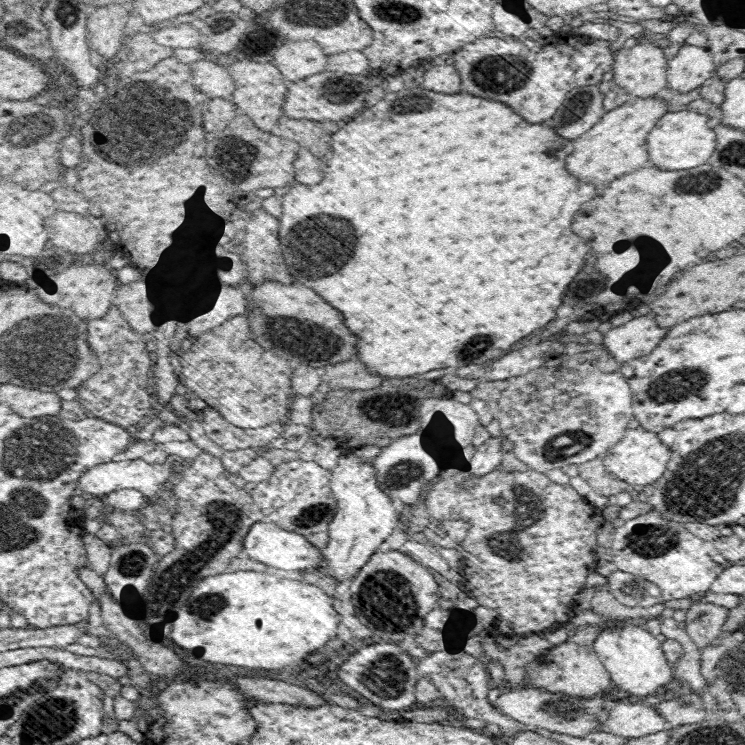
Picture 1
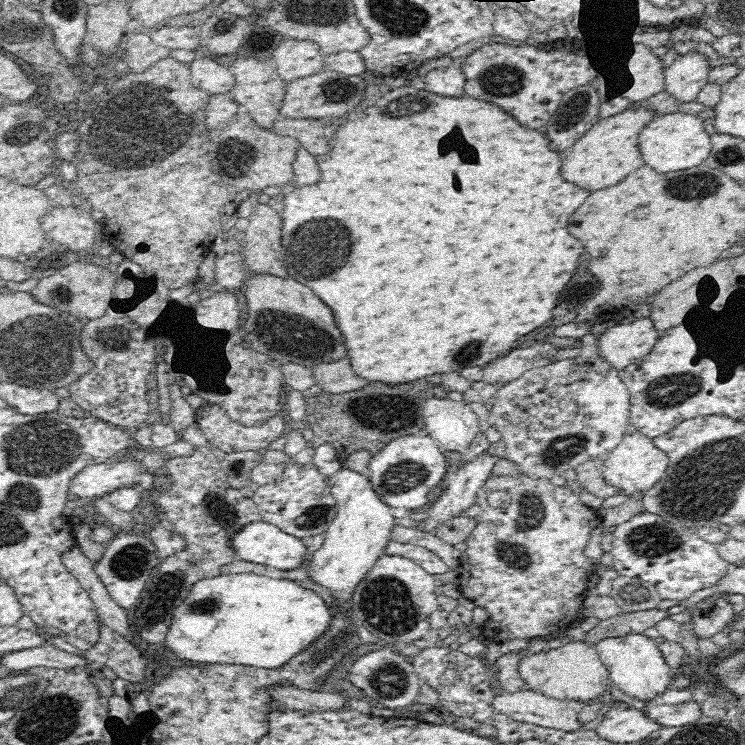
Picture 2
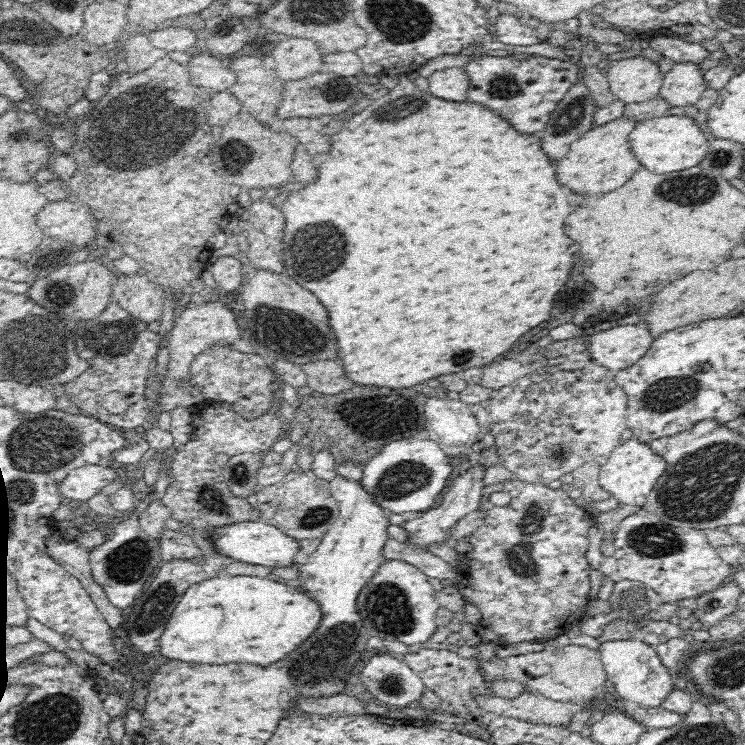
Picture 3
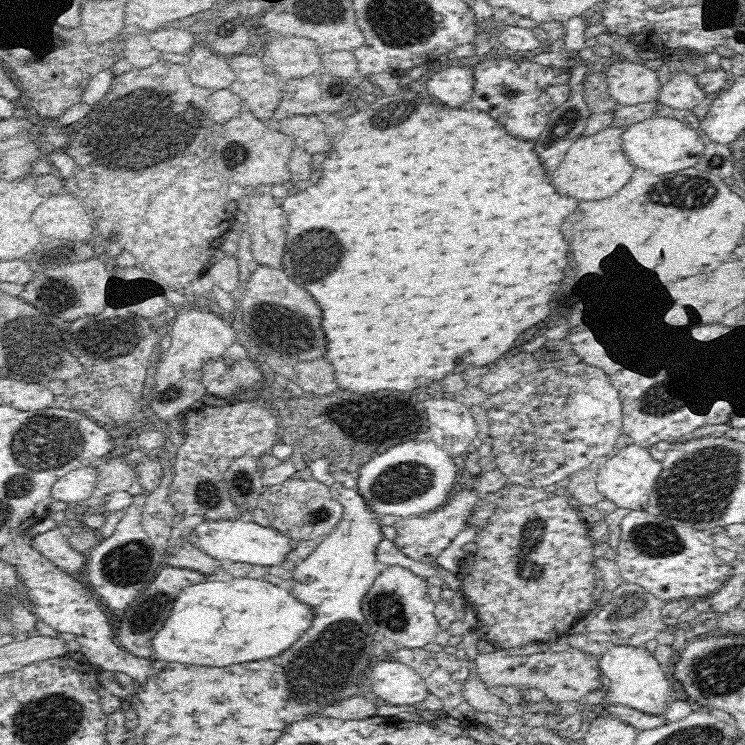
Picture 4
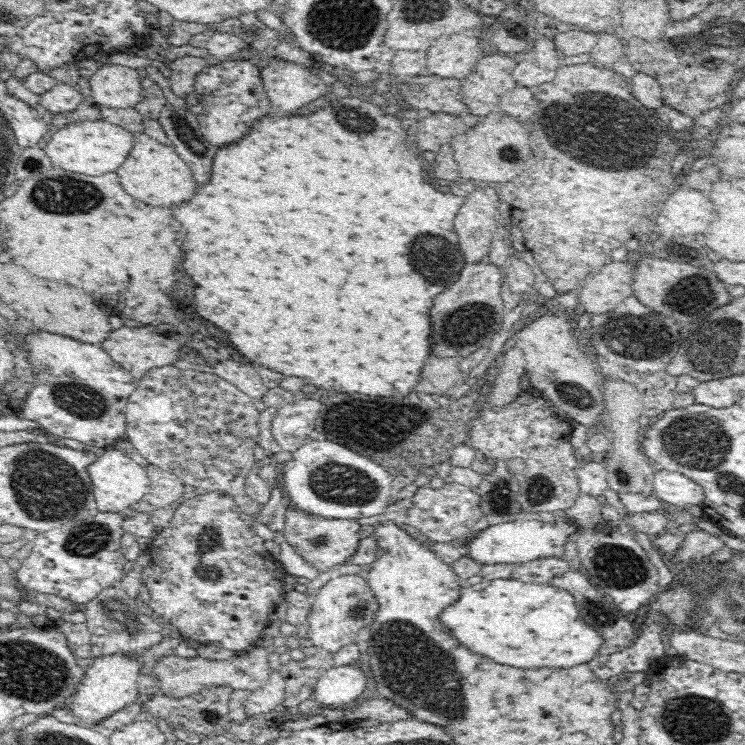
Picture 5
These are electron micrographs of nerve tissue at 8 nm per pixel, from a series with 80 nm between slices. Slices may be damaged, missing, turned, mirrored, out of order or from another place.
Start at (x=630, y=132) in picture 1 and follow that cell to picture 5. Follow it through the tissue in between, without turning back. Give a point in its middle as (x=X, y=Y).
(x=152, y=173)

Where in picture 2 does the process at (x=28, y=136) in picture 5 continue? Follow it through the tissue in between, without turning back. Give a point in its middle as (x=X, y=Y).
(x=744, y=102)

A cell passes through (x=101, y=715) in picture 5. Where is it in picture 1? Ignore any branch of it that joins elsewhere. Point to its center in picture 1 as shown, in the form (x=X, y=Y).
(x=634, y=658)

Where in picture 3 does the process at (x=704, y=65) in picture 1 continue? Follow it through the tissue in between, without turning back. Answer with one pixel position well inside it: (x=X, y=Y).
(x=684, y=85)

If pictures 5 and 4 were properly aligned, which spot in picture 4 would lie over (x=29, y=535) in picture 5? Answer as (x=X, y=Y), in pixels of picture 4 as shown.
(x=715, y=535)

